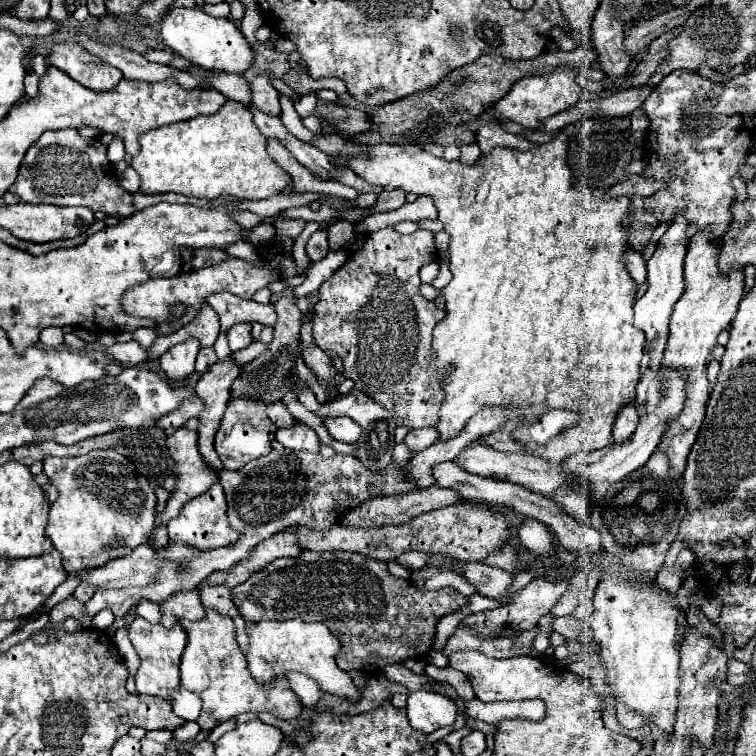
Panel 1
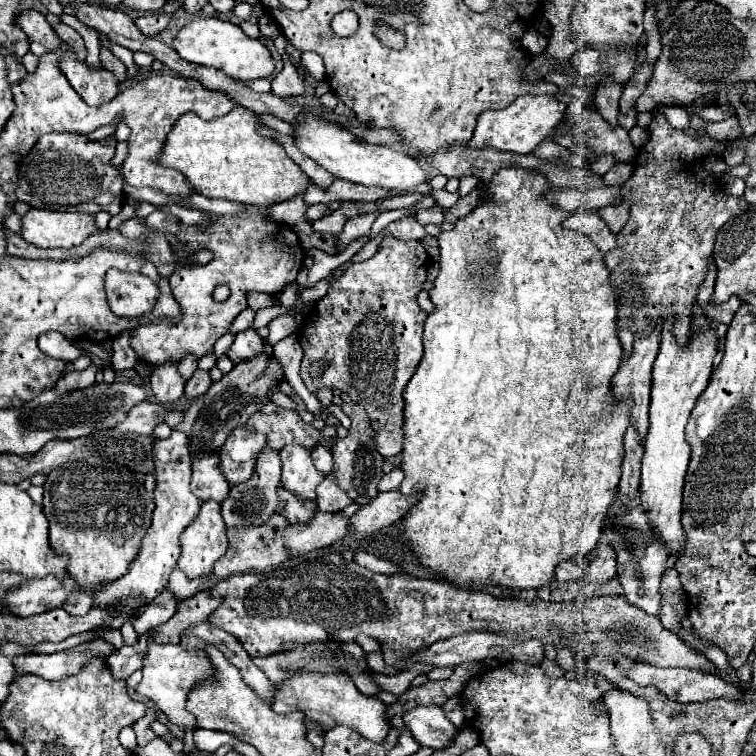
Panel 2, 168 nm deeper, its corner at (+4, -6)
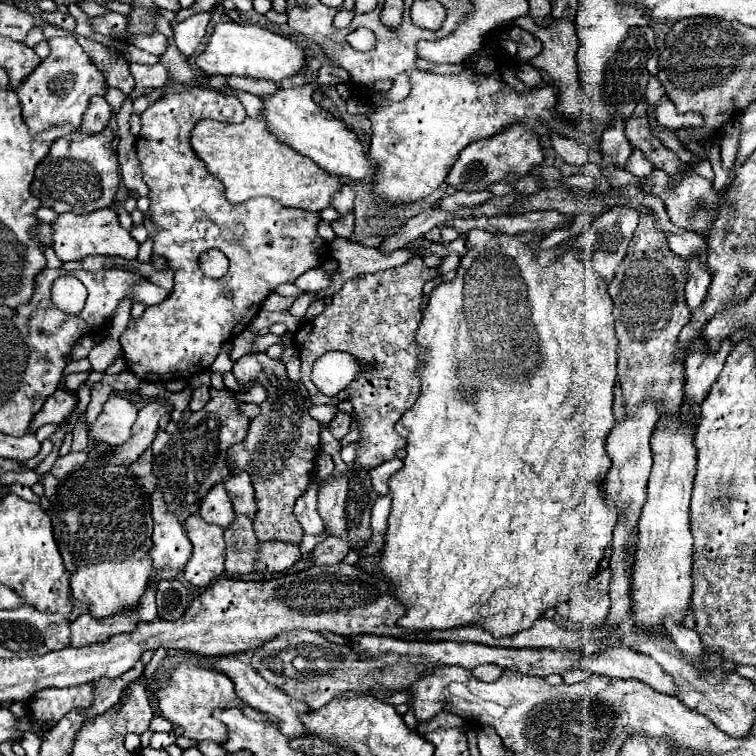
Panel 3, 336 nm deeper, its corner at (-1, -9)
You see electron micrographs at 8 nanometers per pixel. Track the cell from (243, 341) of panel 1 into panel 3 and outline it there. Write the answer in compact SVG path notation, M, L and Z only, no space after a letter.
M265 352L241 356L233 364L233 374L241 384L251 380L259 380L261 386L269 390L269 398L261 404L261 414L251 420L251 428L247 438L231 448L231 470L245 470L251 474L251 482L255 488L255 532L259 540L287 540L301 542L303 530L299 520L293 514L293 504L313 476L315 456L319 454L319 430L321 424L309 416L309 394L305 386L299 382L291 382L285 366L279 360L269 358Z

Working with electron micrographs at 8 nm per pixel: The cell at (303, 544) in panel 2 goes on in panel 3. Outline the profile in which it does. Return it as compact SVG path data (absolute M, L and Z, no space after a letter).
M261 542L261 556L257 570L259 572L283 572L293 566L293 562L301 560L299 544L291 542Z

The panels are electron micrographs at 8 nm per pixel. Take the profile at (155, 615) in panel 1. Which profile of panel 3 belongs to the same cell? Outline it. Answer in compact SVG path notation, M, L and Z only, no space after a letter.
M161 580L157 590L157 614L161 620L179 620L187 610L187 588L179 580Z

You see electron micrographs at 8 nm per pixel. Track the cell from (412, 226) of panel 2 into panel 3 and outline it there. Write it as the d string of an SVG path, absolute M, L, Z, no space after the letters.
M305 292L303 296L299 296L299 298L293 302L293 306L289 308L289 312L291 312L295 318L301 318L301 316L305 314L305 310L309 308L309 304L311 304L313 298L315 298L315 296L311 296L311 294L313 294L313 292Z

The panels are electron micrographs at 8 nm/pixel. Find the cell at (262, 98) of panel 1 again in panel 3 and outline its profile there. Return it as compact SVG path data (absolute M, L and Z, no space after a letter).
M343 184L335 194L333 194L333 200L331 200L331 206L339 212L339 216L345 216L353 210L353 190L349 184Z

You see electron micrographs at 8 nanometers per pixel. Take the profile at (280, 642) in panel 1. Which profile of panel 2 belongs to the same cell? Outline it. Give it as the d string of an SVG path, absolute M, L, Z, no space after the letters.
M298 671L284 683L276 685L276 697L272 709L276 713L292 713L294 709L298 709L306 715L308 721L314 721L328 729L336 725L346 725L370 741L384 741L386 733L390 731L390 721L386 719L386 705L378 697L362 695L356 689L354 681L344 673L320 675Z

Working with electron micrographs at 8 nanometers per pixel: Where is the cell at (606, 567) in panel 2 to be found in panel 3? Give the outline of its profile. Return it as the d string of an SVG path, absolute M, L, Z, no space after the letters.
M599 570L585 582L583 596L569 598L569 620L581 628L599 628L609 612L609 586L611 570Z

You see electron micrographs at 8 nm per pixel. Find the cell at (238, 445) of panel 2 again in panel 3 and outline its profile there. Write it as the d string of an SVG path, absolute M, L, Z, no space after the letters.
M247 472L231 474L225 480L225 488L227 488L229 498L233 502L233 510L237 514L247 514L253 518L255 516L255 500L253 500L251 476L247 476Z

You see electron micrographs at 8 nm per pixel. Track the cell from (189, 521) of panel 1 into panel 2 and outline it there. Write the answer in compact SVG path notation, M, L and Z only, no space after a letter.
M204 501L200 505L198 517L182 531L180 535L180 545L182 545L182 555L178 559L178 569L184 571L190 579L198 579L204 575L212 573L212 565L226 555L228 549L228 539L226 539L226 527L224 519L220 515L220 505L214 501Z

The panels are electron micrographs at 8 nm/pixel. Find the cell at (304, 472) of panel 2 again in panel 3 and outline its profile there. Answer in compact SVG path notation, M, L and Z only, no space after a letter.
M311 480L307 492L295 502L295 516L303 526L305 534L319 534L325 530L323 518L317 510L317 484Z

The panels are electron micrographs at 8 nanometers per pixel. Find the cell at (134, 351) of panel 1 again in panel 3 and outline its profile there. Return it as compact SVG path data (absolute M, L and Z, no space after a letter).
M59 388L53 396L47 398L47 402L43 404L43 408L37 412L31 428L39 428L43 424L49 422L63 422L71 416L73 408L77 406L79 398L77 398L77 390L67 390L67 388Z

